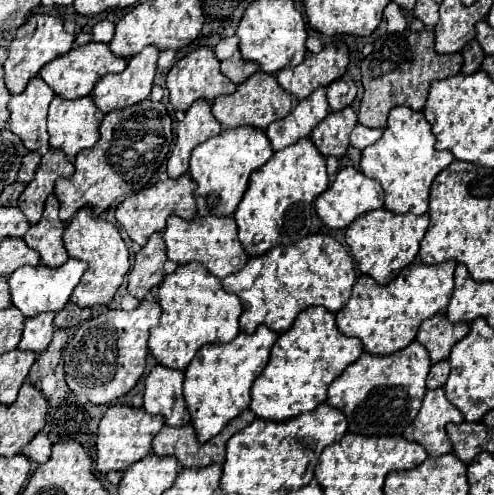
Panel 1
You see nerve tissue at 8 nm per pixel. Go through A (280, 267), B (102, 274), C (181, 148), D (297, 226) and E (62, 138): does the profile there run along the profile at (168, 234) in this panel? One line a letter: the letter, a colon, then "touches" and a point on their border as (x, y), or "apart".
A: touches (237, 271)
B: apart
C: apart
D: touches (237, 236)
E: apart

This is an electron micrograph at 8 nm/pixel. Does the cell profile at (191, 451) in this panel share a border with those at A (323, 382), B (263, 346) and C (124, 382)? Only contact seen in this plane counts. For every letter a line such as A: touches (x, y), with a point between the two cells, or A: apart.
A: touches (252, 411)
B: touches (216, 433)
C: apart

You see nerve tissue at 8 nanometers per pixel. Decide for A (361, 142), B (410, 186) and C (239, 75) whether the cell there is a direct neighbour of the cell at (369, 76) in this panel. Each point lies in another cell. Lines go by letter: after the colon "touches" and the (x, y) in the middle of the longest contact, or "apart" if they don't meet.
A: touches (369, 126)
B: touches (400, 105)
C: apart

